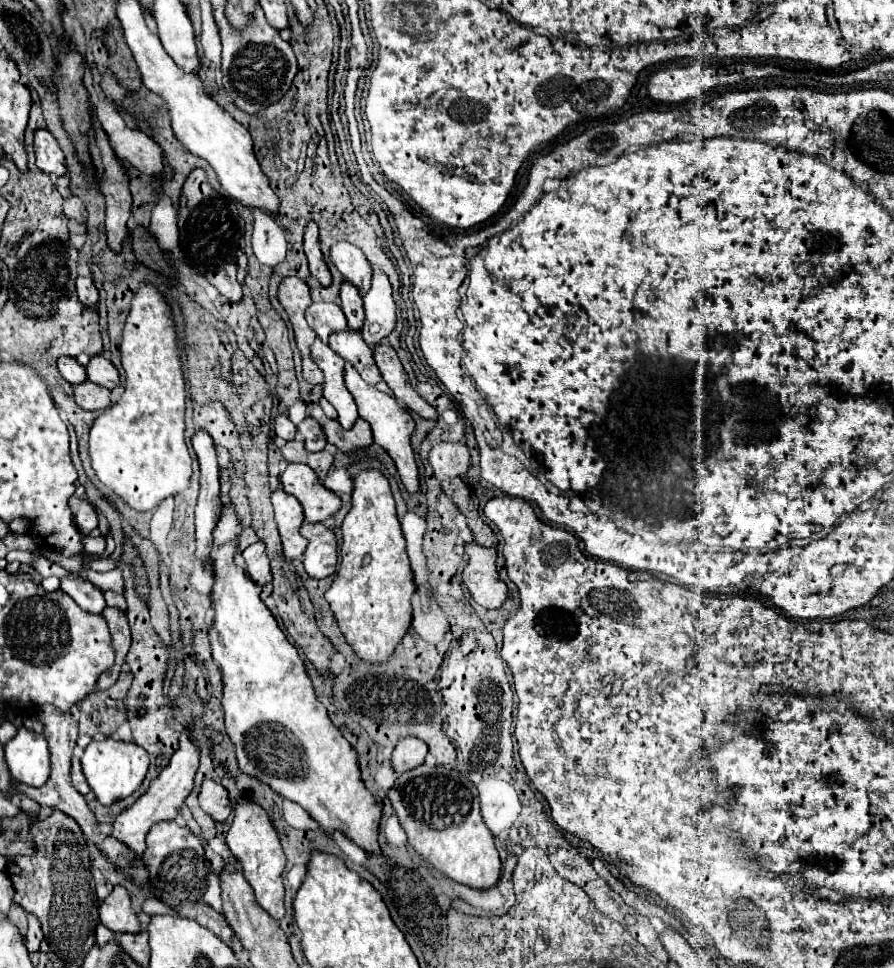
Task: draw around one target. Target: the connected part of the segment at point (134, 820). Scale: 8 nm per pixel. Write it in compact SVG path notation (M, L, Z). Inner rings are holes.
M183 732L179 750L171 756L169 766L151 782L147 794L143 794L131 808L127 808L125 812L121 812L117 816L117 820L113 822L113 836L117 840L125 842L129 848L133 848L137 854L143 854L143 850L145 850L145 836L151 830L151 826L157 824L157 822L163 822L163 820L175 820L177 810L181 808L183 800L187 798L187 794L193 788L193 778L195 778L197 764L199 764L197 748L191 744L189 734Z

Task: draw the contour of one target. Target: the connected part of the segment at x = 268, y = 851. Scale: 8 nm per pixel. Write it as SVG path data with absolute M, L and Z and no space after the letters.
M241 800L235 806L235 820L227 832L227 846L243 868L243 874L251 888L255 890L257 904L275 920L281 920L285 914L283 908L283 870L285 870L285 854L279 844L279 836L269 822L269 816L263 808L253 804L251 800Z

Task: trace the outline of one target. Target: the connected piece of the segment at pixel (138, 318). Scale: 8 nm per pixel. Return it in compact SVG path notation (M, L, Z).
M143 286L133 298L131 312L123 330L121 364L125 368L125 392L117 404L109 406L93 422L89 434L89 456L95 476L103 486L113 490L131 510L149 512L163 500L181 496L191 484L191 456L185 444L185 380L175 344L173 320L169 306L153 286Z

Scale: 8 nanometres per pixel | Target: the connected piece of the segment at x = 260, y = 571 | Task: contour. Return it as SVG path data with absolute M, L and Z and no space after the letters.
M255 542L251 544L247 550L243 550L241 554L245 558L245 564L247 564L247 574L249 578L253 578L261 588L261 598L265 600L267 596L271 596L271 570L269 570L269 558L265 556L265 544Z

